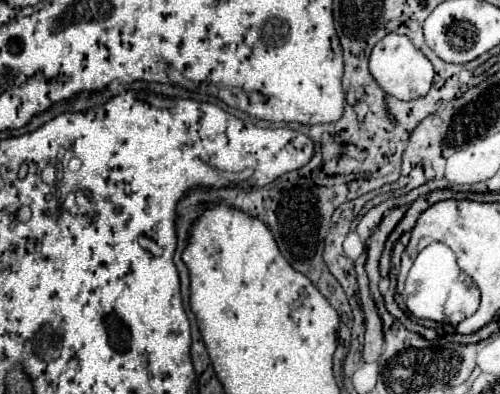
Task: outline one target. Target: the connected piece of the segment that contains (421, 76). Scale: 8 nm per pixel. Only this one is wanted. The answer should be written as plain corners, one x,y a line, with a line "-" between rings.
388,34
372,48
370,74
386,94
398,100
416,100
426,96
434,78
430,60
418,48
414,48
408,36
400,36
400,34

